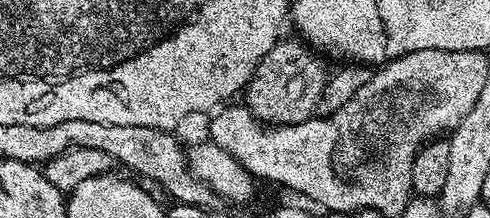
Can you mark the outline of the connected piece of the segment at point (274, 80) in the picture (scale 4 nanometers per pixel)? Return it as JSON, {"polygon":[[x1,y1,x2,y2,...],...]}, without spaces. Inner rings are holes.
{"polygon":[[281,39,258,62,242,93,243,103,260,123,269,126,300,124,311,119,328,77,323,62,302,40]]}

